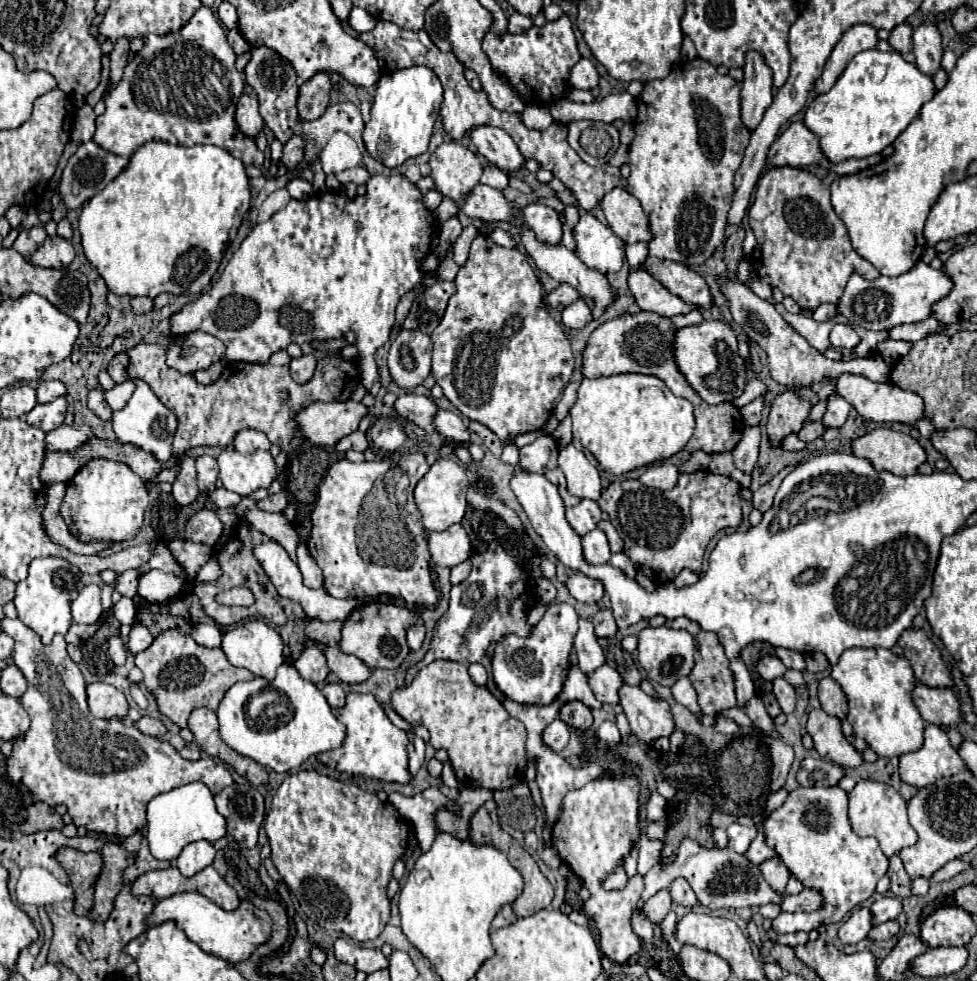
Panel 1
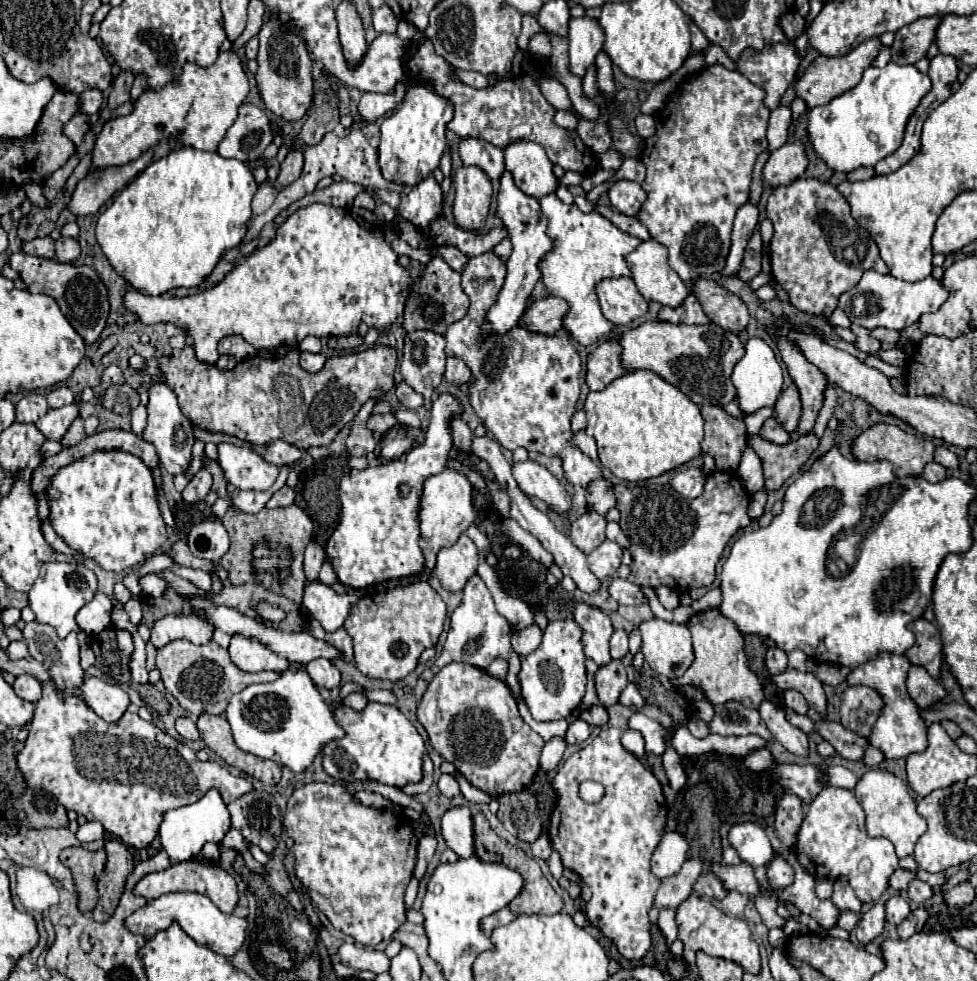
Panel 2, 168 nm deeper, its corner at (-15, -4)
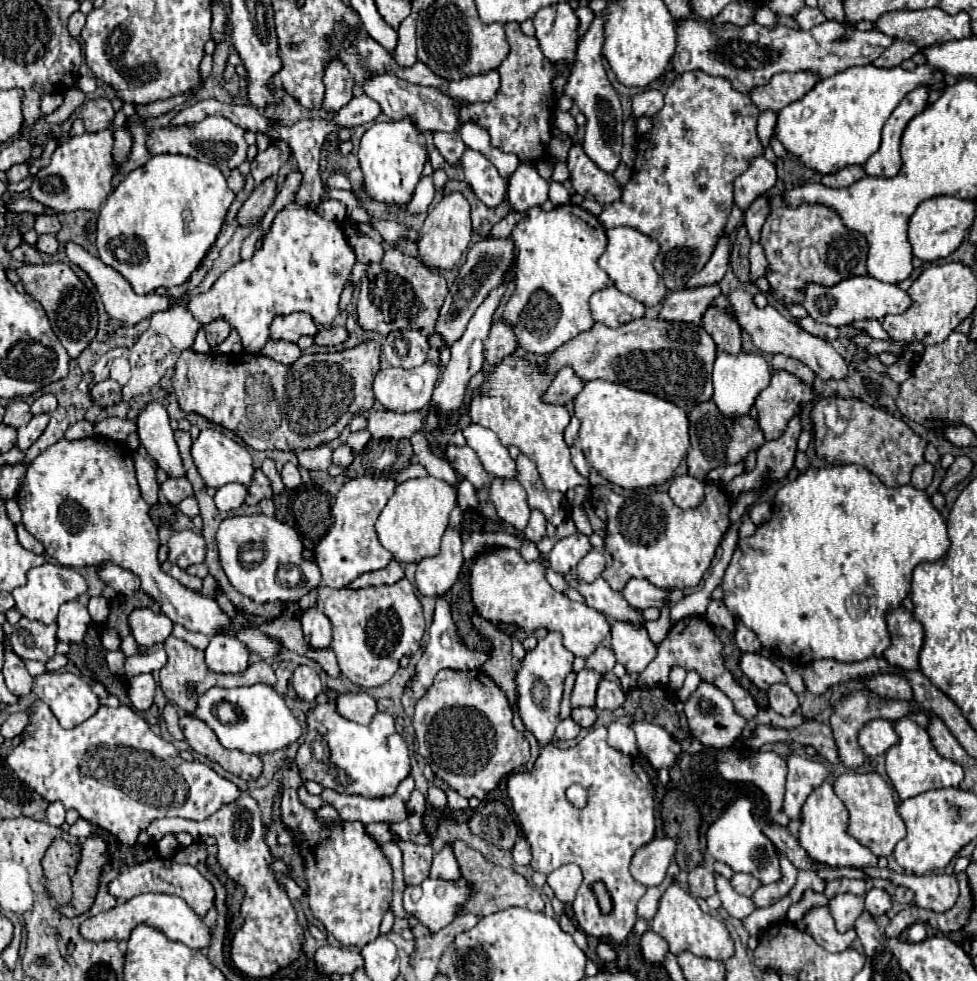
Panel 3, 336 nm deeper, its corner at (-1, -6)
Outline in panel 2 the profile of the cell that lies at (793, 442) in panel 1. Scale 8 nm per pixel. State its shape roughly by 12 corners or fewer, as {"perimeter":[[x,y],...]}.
{"perimeter":[[768,418],[762,426],[762,438],[774,444],[788,444],[790,434]]}

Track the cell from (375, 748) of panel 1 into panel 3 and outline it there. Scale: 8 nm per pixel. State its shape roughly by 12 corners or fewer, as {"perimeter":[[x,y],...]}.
{"perimeter":[[306,714],[296,764],[340,794],[390,796],[410,774],[394,718]]}

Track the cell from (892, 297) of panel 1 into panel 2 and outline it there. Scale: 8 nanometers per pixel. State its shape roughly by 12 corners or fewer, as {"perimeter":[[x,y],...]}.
{"perimeter":[[874,270],[840,296],[852,324],[892,330],[936,312],[948,290]]}

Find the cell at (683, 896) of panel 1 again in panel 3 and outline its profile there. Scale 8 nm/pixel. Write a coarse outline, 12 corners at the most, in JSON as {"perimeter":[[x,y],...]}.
{"perimeter":[[704,866],[688,872],[688,888],[696,898],[712,896],[714,874]]}

